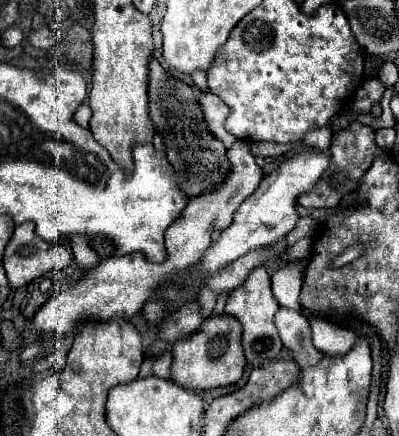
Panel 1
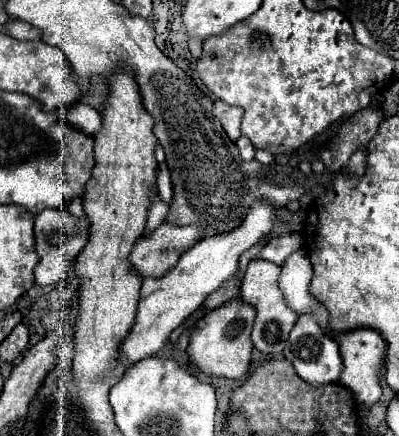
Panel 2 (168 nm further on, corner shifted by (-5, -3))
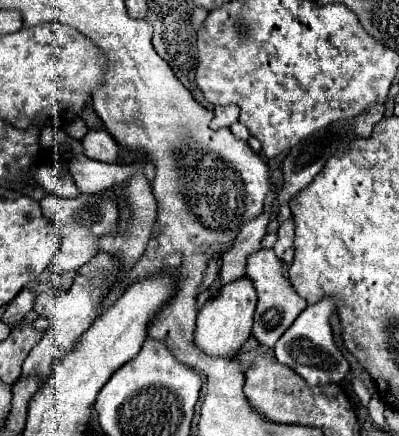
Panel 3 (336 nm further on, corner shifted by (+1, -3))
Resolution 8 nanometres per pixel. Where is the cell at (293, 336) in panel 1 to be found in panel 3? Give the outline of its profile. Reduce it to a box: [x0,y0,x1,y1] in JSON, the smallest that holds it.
[274,296,350,386]

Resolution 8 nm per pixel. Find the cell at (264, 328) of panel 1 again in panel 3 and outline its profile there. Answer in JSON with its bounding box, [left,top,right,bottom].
[246,250,306,346]

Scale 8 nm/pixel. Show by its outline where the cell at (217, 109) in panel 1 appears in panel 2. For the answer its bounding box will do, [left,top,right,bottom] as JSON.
[214,100,242,142]

